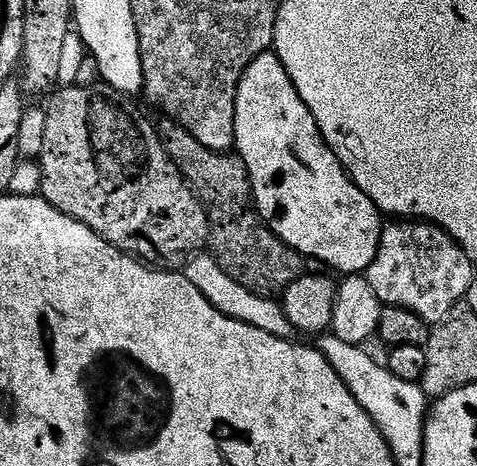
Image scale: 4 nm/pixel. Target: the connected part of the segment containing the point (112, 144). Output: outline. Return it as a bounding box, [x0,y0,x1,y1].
[37,85,211,272]

